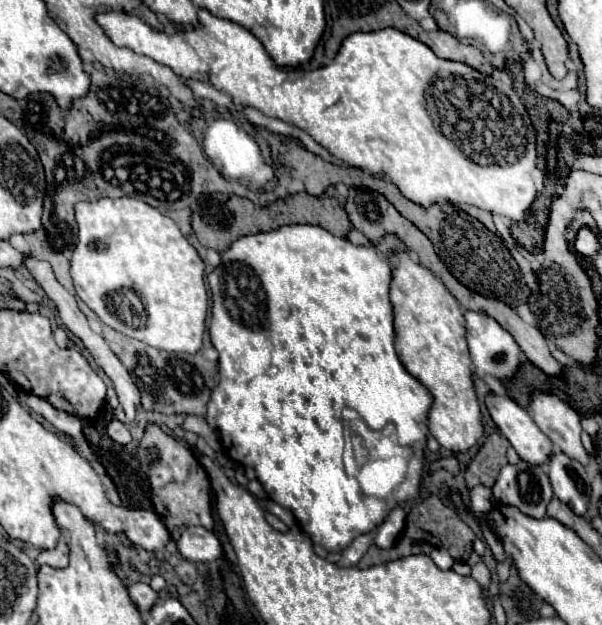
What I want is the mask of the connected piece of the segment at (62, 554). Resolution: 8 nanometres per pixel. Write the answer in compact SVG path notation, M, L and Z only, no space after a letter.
M60 539L54 549L50 549L50 551L40 551L38 563L40 563L40 565L50 565L50 567L54 567L54 569L64 569L64 567L68 567L68 553L70 553L70 551L68 551L66 541Z

